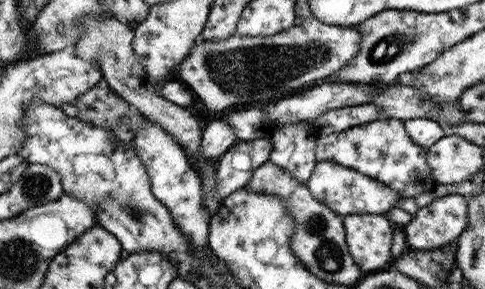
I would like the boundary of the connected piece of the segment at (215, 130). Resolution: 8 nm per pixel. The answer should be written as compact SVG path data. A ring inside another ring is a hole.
M214 120L204 129L203 143L200 146L202 159L221 157L235 144L239 143L230 125L222 123L222 120Z

